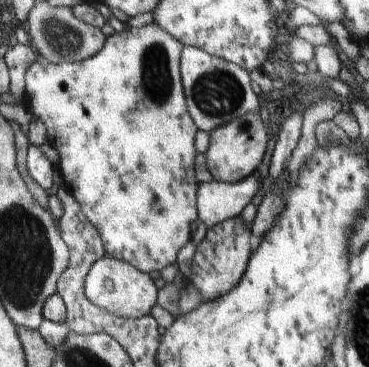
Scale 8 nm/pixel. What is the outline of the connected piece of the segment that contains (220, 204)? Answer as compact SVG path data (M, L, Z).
M256 171L246 179L236 183L217 182L199 183L197 189L198 219L210 229L213 225L240 216L252 197L258 193L262 178Z

